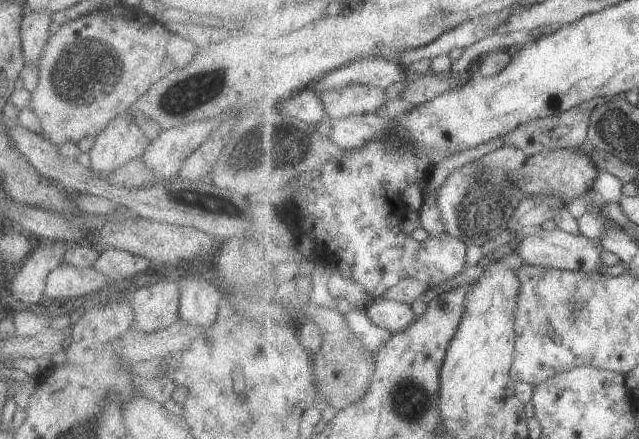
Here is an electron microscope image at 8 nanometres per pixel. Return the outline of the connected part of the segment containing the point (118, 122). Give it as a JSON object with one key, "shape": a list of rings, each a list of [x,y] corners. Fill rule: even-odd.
{"shape":[[[132,115],[116,116],[95,138],[89,151],[91,167],[97,174],[110,176],[130,160],[140,158],[150,146],[144,131],[135,123]]]}

